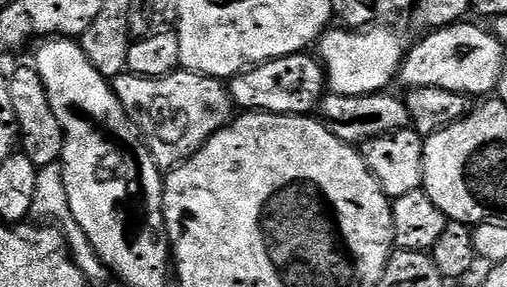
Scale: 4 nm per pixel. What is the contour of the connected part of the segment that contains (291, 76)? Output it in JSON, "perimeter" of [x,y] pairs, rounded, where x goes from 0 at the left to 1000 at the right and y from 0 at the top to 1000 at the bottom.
{"perimeter":[[[607,181],[576,185],[467,258],[448,296],[462,369],[485,394],[540,394],[560,408],[615,397],[631,369],[635,338],[643,334],[645,286],[631,209],[609,195]]]}

